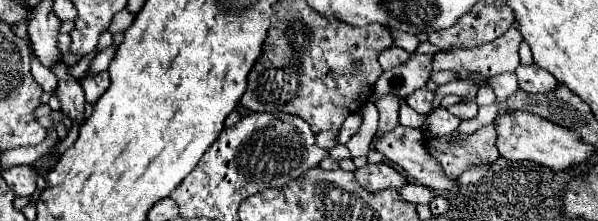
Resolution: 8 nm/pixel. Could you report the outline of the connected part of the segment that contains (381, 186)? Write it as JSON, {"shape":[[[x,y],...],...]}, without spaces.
{"shape":[[[366,164],[364,168],[358,168],[354,176],[356,182],[368,192],[380,192],[388,188],[400,190],[406,184],[406,176],[392,168],[390,164]]]}

